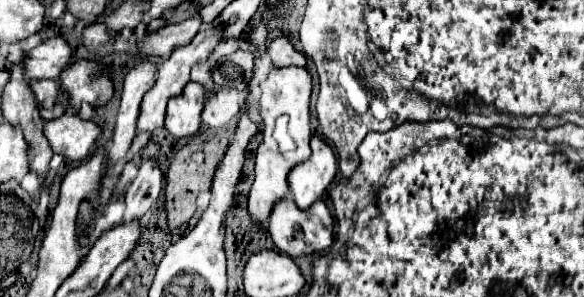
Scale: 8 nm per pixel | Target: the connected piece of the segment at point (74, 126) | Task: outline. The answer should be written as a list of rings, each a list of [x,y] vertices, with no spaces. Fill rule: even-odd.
[[[66,112],[62,118],[46,122],[46,138],[56,154],[70,160],[86,160],[94,150],[102,130],[92,120],[84,120],[78,114]]]

